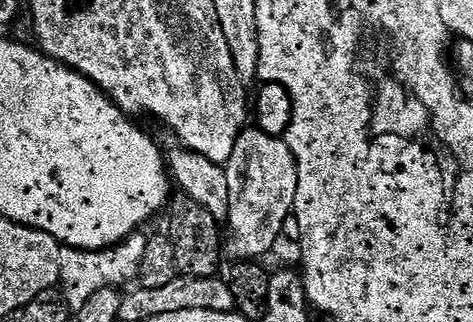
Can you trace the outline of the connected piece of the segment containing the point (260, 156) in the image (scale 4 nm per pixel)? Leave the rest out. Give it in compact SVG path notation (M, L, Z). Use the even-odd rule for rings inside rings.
M259 129L241 131L238 141L234 141L234 153L230 153L224 167L229 186L229 213L226 227L232 232L226 235L226 251L236 261L256 261L264 255L280 239L284 226L289 226L292 206L298 193L298 169L294 153L288 148L287 142L281 136L267 135Z

